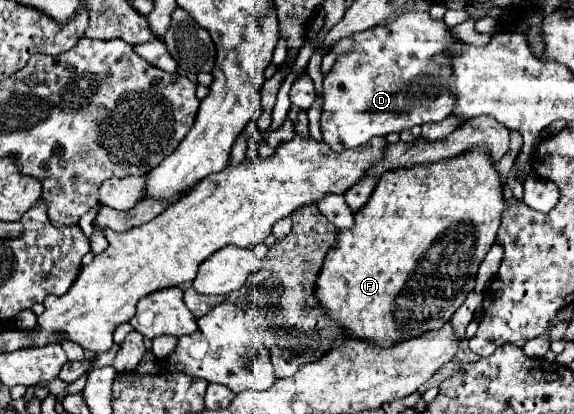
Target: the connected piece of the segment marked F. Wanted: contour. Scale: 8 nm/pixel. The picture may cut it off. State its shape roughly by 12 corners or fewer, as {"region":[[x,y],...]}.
{"region":[[483,150],[383,174],[315,296],[347,338],[443,328],[505,210]]}

